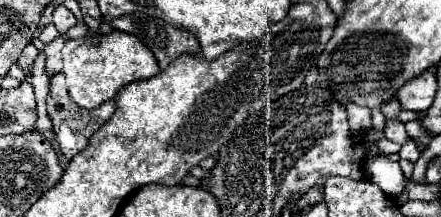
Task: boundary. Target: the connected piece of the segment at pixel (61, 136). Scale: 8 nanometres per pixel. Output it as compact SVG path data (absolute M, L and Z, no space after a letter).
M58 72L58 74L52 74L50 76L50 92L48 92L48 98L46 98L46 106L48 106L48 116L54 124L54 136L56 136L56 142L60 144L60 150L62 154L70 160L74 158L80 150L86 148L90 136L106 122L112 118L114 110L116 110L116 102L114 100L106 100L102 106L98 108L92 108L92 110L86 110L86 108L80 108L78 104L74 104L74 100L70 98L68 90L66 90L66 82L64 82L64 74Z

